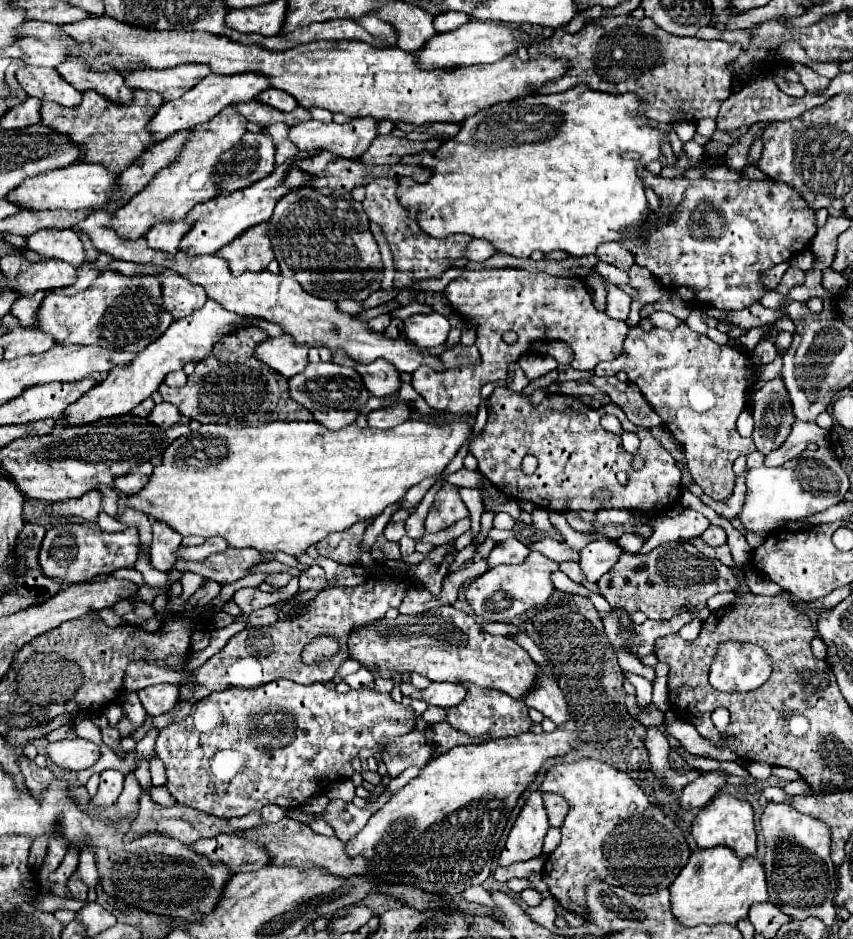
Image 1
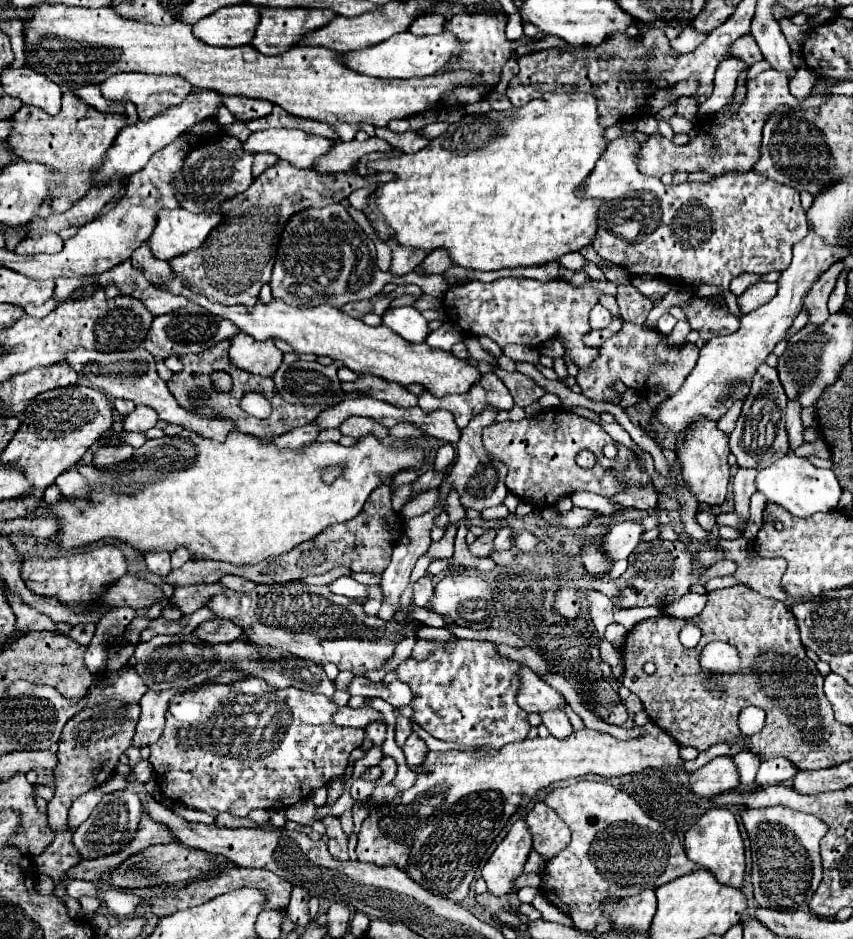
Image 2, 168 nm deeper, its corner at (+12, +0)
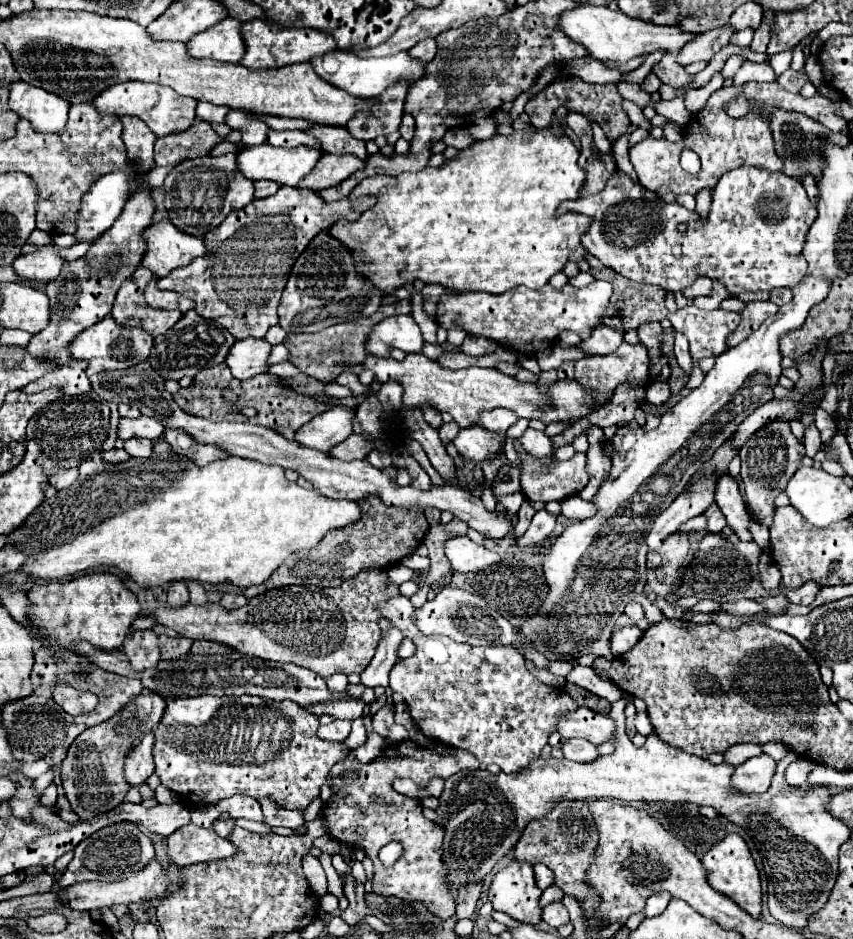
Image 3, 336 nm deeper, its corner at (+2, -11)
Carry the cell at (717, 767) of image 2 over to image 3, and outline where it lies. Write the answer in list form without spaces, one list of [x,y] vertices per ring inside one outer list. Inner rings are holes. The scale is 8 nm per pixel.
[[[758,755],[736,767],[732,785],[744,793],[764,793],[768,791],[772,777],[776,773],[776,761],[770,755]]]

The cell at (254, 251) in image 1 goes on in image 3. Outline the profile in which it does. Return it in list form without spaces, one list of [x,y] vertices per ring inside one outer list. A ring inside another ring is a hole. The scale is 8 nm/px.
[[[280,187],[276,195],[254,199],[250,205],[230,213],[218,229],[206,233],[206,255],[158,279],[158,289],[176,291],[192,299],[200,317],[226,327],[236,339],[262,339],[266,331],[278,323],[276,309],[280,293],[286,287],[298,255],[314,235],[330,229],[338,219],[357,220],[375,204],[376,198],[370,195],[356,199],[356,203],[350,199],[324,203],[318,193],[310,189]]]

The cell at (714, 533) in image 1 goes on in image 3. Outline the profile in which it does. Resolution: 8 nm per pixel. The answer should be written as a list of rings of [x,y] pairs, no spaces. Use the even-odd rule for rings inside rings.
[[[712,503],[710,509],[706,509],[704,515],[708,517],[708,531],[710,531],[710,533],[722,533],[722,529],[724,529],[724,525],[726,525],[726,519],[724,519],[720,507]]]

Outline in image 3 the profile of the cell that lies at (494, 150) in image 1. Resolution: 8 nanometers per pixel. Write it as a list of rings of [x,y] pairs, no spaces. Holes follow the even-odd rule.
[[[522,129],[522,131],[514,131],[514,135],[504,137],[504,135],[494,135],[492,139],[486,141],[478,141],[474,143],[474,147],[462,149],[454,159],[448,159],[442,167],[426,167],[422,171],[416,173],[402,173],[398,177],[390,177],[390,175],[378,175],[378,177],[368,177],[364,179],[360,185],[356,185],[350,193],[350,201],[352,197],[362,197],[362,195],[372,195],[376,197],[376,205],[372,209],[368,209],[366,213],[360,215],[360,219],[356,223],[350,223],[346,219],[336,221],[330,227],[330,235],[334,239],[338,239],[342,245],[346,245],[346,249],[352,253],[354,263],[356,263],[356,271],[358,275],[366,277],[368,281],[374,281],[374,287],[380,289],[382,293],[390,295],[396,289],[414,283],[414,281],[422,281],[422,283],[438,283],[446,289],[454,289],[454,291],[484,291],[490,295],[500,295],[506,293],[518,285],[524,285],[528,289],[540,289],[542,285],[548,283],[548,279],[562,271],[562,267],[566,265],[566,261],[582,261],[586,255],[586,249],[580,243],[582,231],[588,229],[590,219],[586,215],[578,215],[578,213],[566,213],[566,215],[556,215],[556,209],[562,201],[566,199],[576,199],[580,195],[580,187],[584,185],[584,171],[578,165],[578,151],[574,147],[574,143],[570,141],[568,135],[562,137],[554,137],[552,129]]]

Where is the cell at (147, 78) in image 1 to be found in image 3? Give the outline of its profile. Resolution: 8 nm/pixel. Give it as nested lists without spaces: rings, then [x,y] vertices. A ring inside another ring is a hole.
[[[126,81],[126,83],[118,83],[112,85],[110,89],[106,89],[106,93],[100,93],[92,105],[96,107],[96,111],[102,115],[130,115],[130,117],[138,117],[142,119],[156,137],[164,137],[170,135],[172,131],[184,131],[192,125],[194,121],[194,109],[196,109],[196,101],[190,97],[182,97],[178,95],[174,89],[158,85],[158,83],[142,83],[142,81]]]

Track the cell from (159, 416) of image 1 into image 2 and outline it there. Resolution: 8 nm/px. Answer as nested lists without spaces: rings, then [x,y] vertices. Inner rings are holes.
[[[136,406],[132,414],[124,418],[124,430],[126,432],[146,432],[148,428],[156,426],[158,414],[150,406]]]

